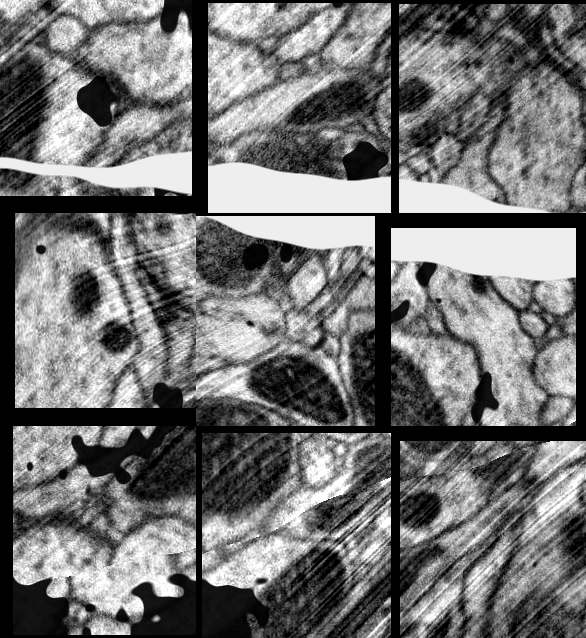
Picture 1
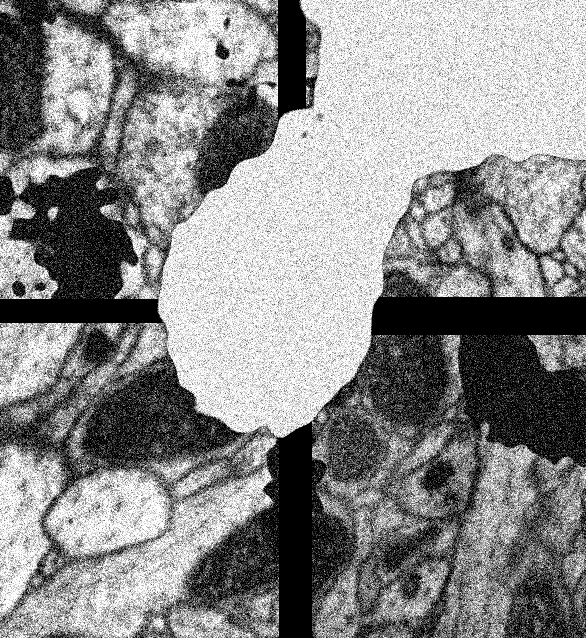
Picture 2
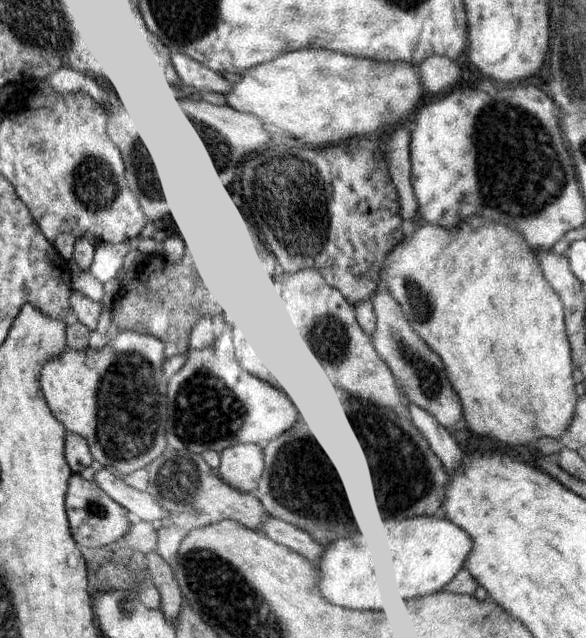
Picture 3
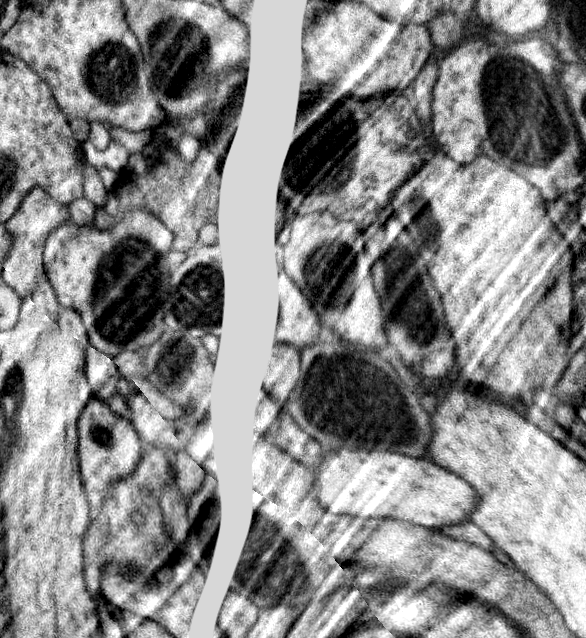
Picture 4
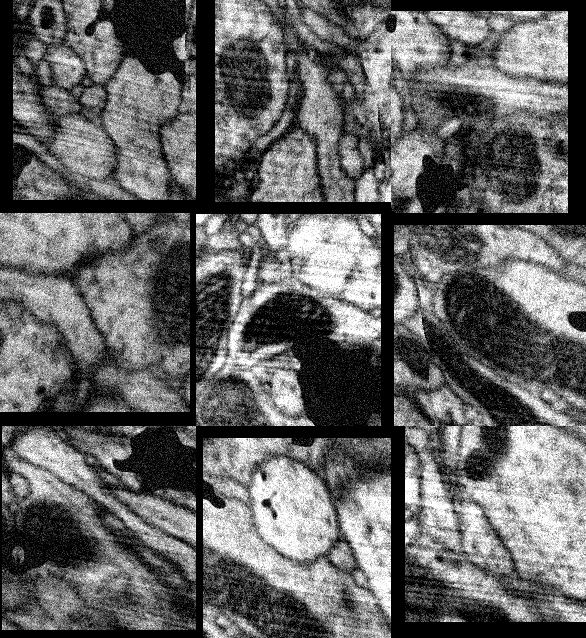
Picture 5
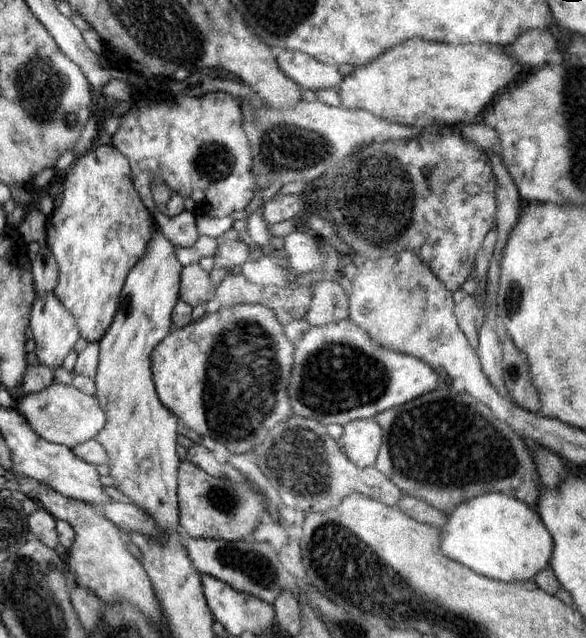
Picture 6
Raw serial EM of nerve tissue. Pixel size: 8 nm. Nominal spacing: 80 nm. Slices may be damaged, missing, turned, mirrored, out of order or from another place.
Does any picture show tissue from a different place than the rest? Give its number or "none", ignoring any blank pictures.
none

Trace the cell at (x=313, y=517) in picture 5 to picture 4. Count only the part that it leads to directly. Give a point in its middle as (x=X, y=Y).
(x=381, y=485)

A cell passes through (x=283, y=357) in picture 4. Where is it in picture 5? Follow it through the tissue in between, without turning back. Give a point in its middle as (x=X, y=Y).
(x=286, y=388)

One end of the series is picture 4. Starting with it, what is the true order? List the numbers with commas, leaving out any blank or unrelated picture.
4, 3, 2, 6, 1, 5

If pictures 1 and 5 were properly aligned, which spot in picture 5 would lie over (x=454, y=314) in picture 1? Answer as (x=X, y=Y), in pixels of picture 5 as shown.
(x=167, y=85)

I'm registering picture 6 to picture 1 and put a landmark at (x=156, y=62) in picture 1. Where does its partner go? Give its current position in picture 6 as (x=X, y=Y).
(x=455, y=84)

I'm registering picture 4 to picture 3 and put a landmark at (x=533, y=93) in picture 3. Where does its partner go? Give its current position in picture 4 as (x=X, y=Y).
(x=537, y=43)

